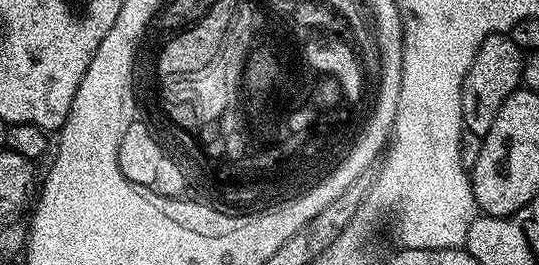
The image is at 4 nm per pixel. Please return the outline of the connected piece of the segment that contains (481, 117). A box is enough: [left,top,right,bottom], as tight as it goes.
[461,34,523,136]

